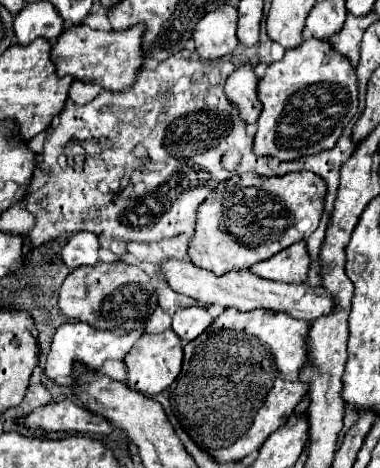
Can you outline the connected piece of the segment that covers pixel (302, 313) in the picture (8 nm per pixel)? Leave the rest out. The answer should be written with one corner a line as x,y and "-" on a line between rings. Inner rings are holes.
168,259
160,265
160,273
164,275
166,283
176,291
186,297
192,297
204,305
218,303
222,307
234,307
238,311
250,311
250,309
270,309
270,311
282,311
288,313
294,319
306,319
314,321
322,315
330,315
334,311
334,299
326,295
326,289
320,287
310,287
308,283
278,283
278,281
268,281
252,271
230,271
222,277
216,277
212,271
200,269
190,261
178,261
178,259

